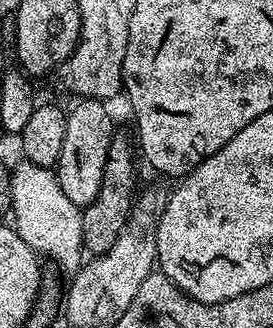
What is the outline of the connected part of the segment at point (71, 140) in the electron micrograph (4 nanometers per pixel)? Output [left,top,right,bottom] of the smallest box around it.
[57,98,113,209]

